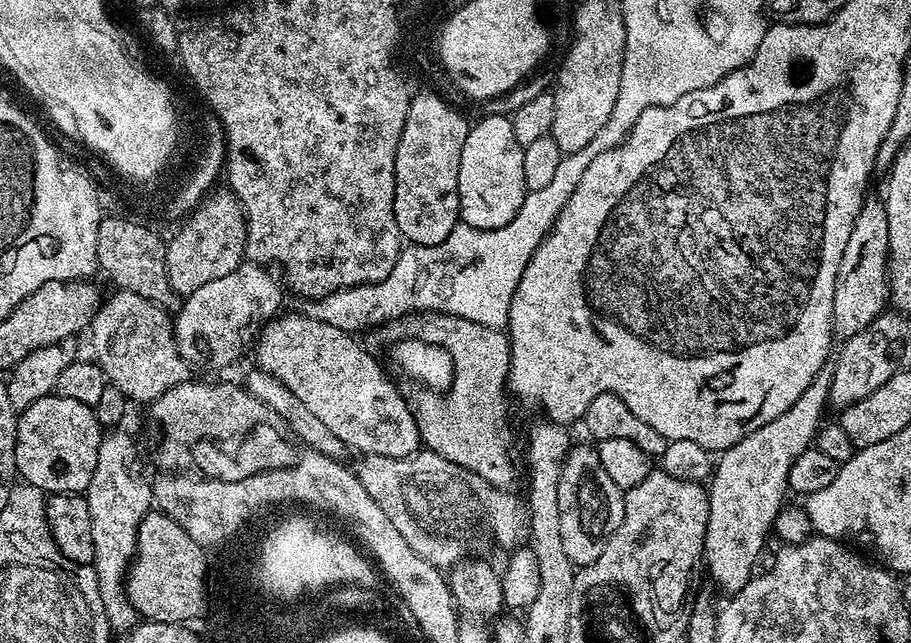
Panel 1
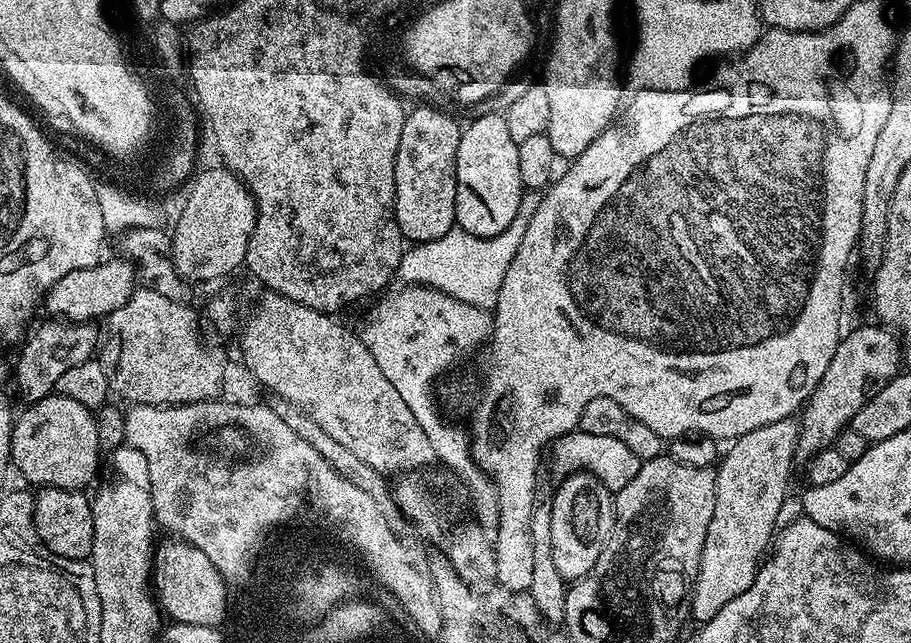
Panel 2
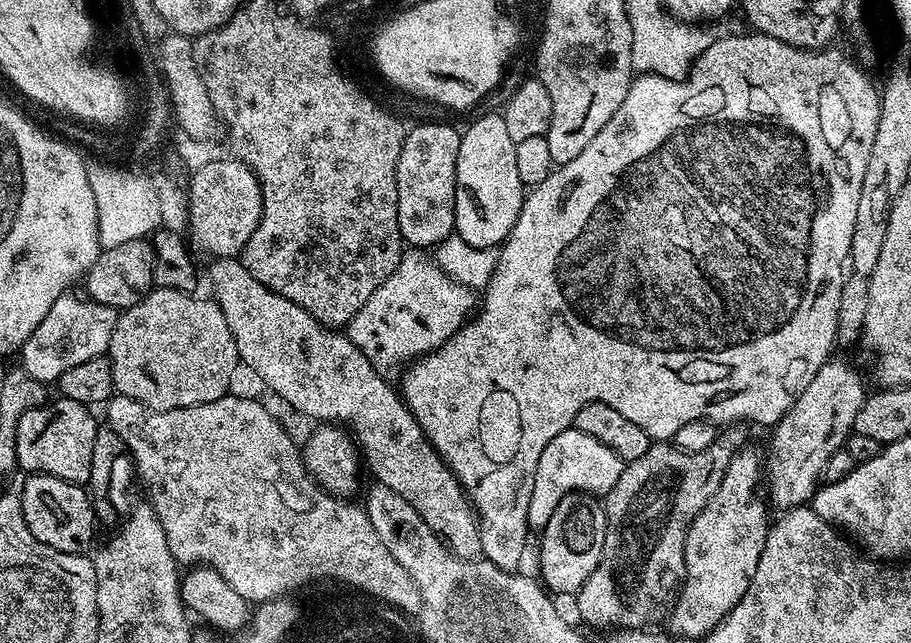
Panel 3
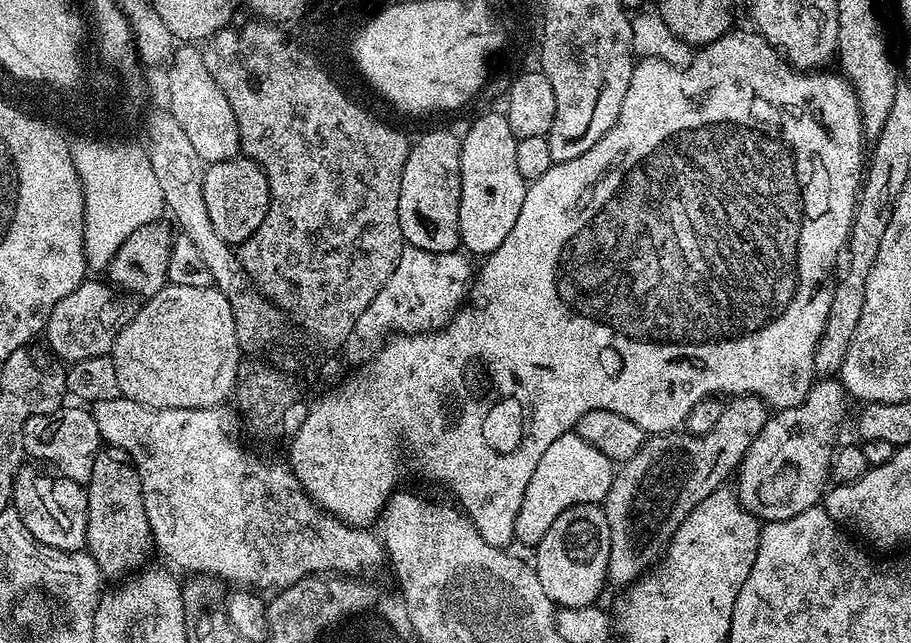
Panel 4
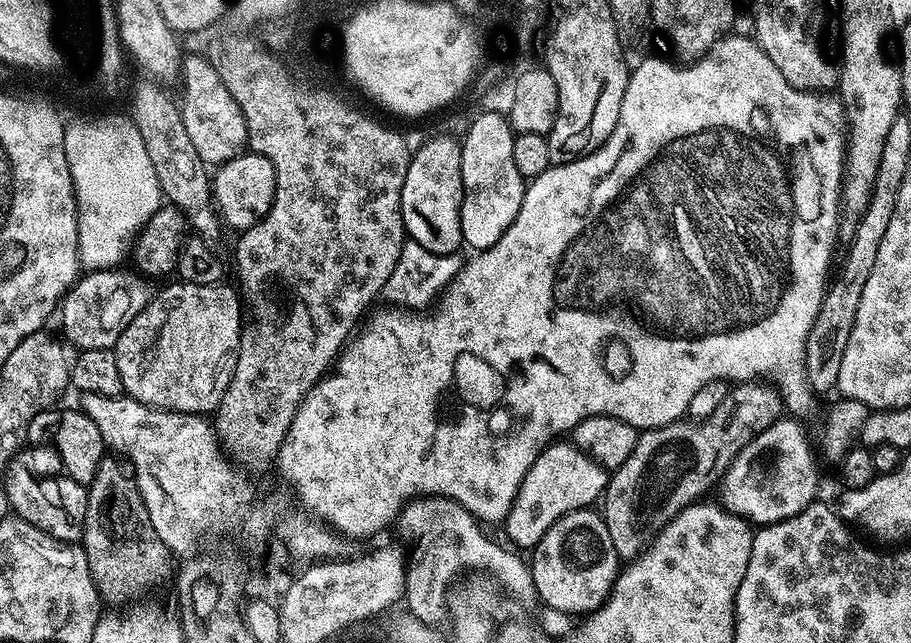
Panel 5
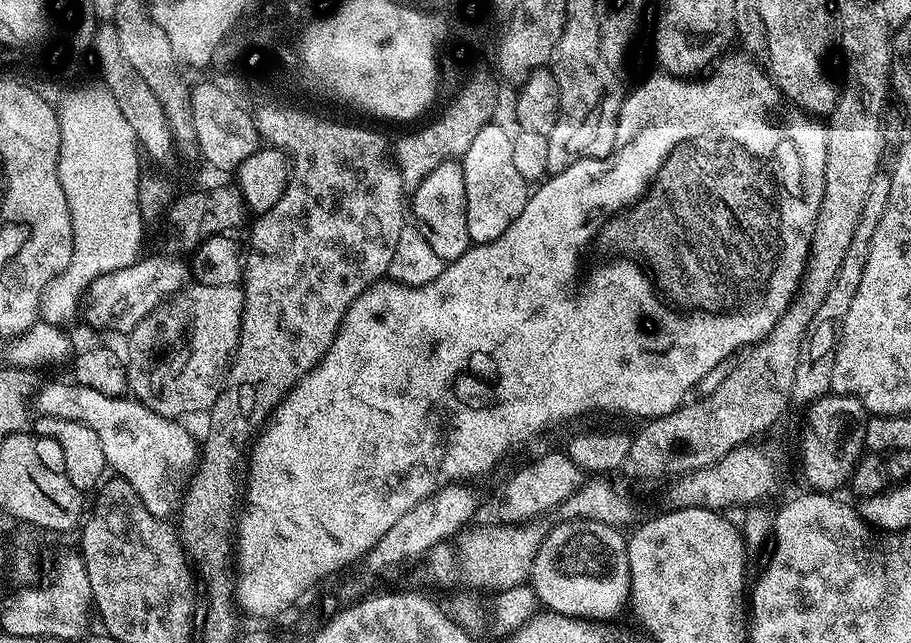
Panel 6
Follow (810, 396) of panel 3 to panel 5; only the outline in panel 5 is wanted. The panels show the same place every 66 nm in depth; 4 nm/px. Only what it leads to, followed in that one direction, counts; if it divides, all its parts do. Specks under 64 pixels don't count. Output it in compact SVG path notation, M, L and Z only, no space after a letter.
M781 418L775 420L766 430L762 430L744 447L732 460L732 465L724 471L724 479L720 481L718 488L720 507L736 516L742 516L745 520L756 526L765 524L777 524L794 514L798 514L817 499L816 496L816 460L814 448L808 445L808 436L804 428L799 424L799 419Z

